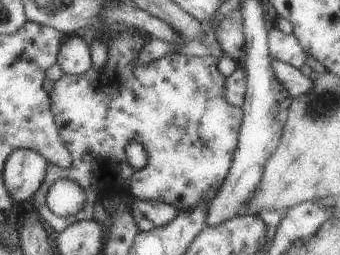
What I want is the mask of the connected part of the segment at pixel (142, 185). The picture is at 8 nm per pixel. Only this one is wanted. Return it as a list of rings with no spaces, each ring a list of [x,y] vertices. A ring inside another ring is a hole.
[[[134,30],[113,32],[109,39],[108,59],[103,67],[96,69],[91,65],[88,71],[80,75],[63,73],[60,79],[54,82],[53,89],[49,93],[50,109],[59,131],[59,140],[71,153],[73,162],[68,168],[61,168],[49,162],[46,177],[31,200],[39,215],[56,234],[77,221],[94,217],[94,204],[102,195],[102,191],[96,191],[96,181],[98,181],[96,173],[108,175],[110,171],[114,175],[114,171],[110,169],[110,159],[126,161],[124,148],[130,141],[140,143],[148,153],[146,165],[128,177],[132,179],[134,197],[146,201],[166,202],[177,210],[193,209],[196,204],[213,199],[229,172],[243,122],[243,109],[228,103],[225,98],[227,77],[218,70],[217,63],[220,59],[216,56],[187,56],[173,52],[149,64],[136,64],[138,53],[150,39],[150,36]],[[58,178],[76,180],[79,186],[83,187],[87,200],[78,213],[59,216],[48,207],[46,197],[53,182]]]

